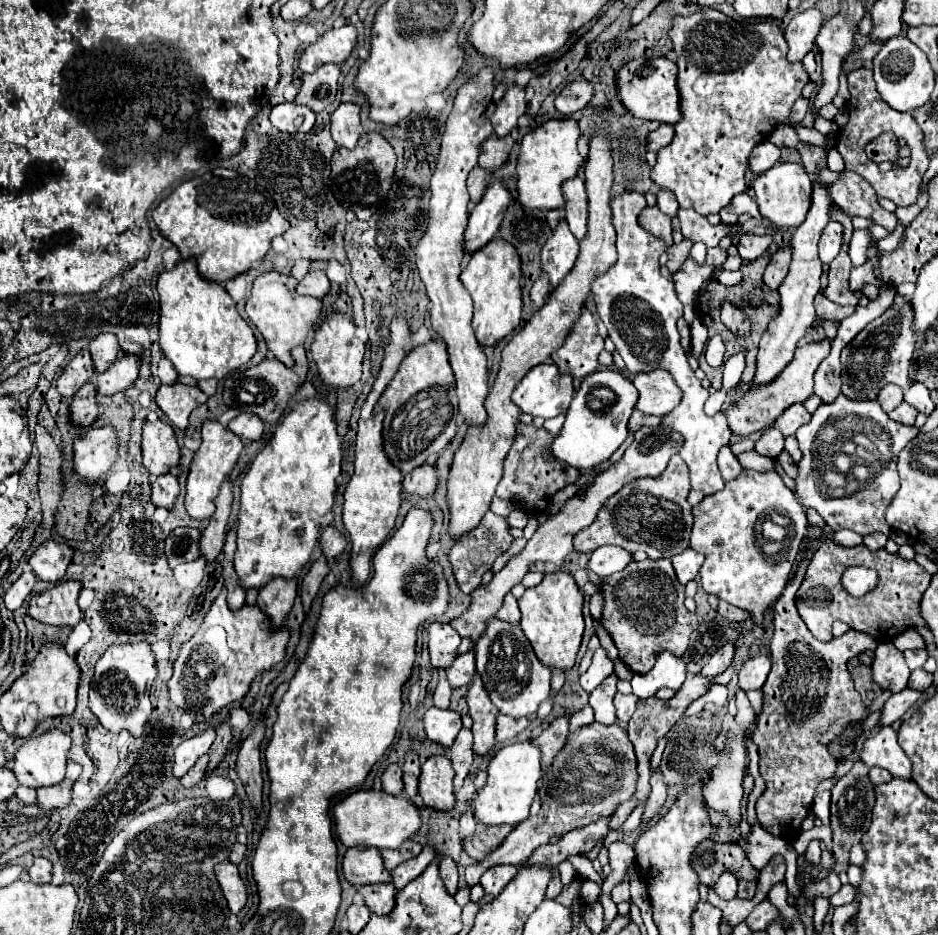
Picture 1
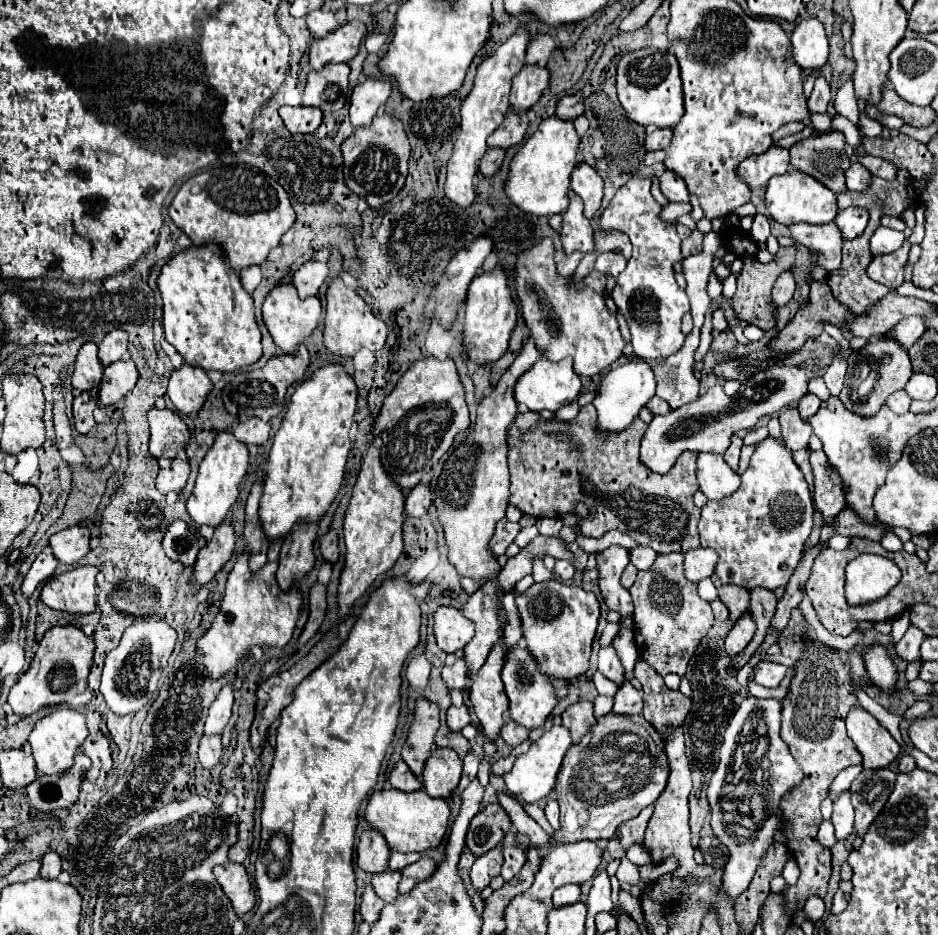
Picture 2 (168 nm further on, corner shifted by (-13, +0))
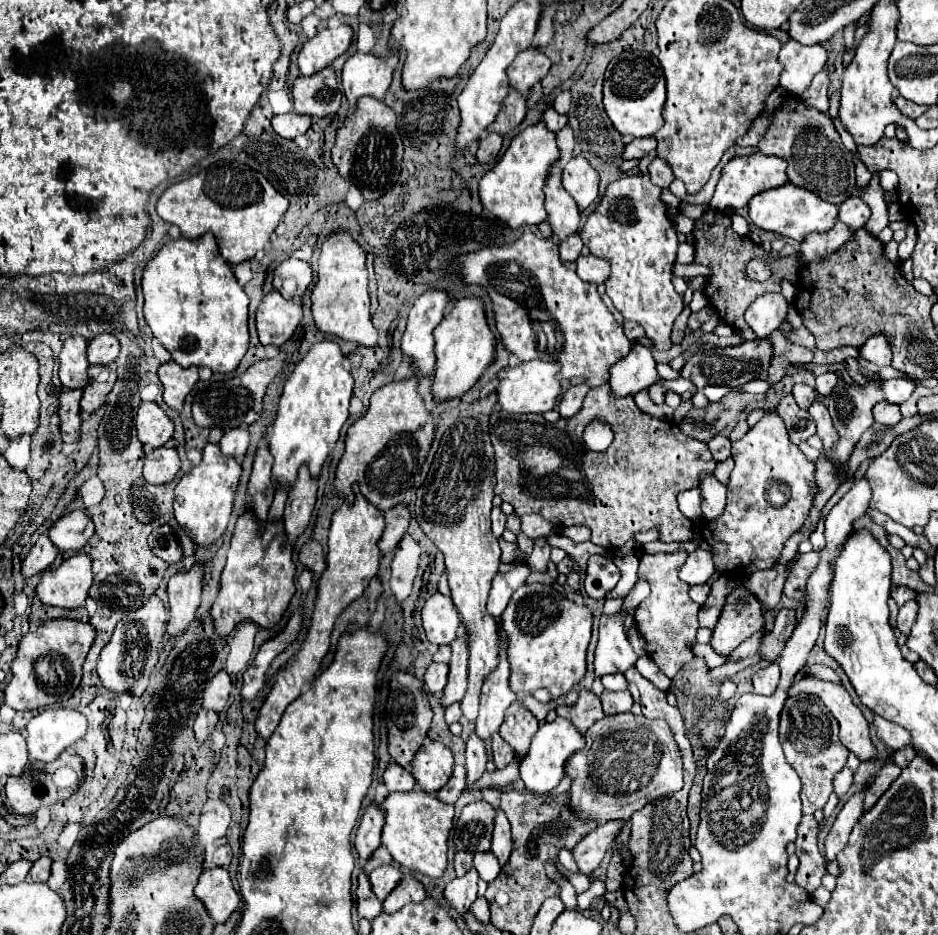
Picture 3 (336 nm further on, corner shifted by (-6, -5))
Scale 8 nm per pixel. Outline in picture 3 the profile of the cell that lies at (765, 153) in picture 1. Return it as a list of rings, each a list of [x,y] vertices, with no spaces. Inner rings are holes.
[[[759,151],[759,153],[753,153],[753,155],[749,155],[749,157],[733,157],[733,159],[723,167],[721,179],[719,179],[719,183],[717,183],[717,189],[715,189],[715,195],[713,195],[711,203],[709,203],[709,207],[711,207],[713,211],[725,211],[727,207],[741,209],[741,207],[745,207],[745,205],[751,201],[753,195],[787,183],[785,169],[787,169],[787,163],[785,163],[781,157],[765,155],[765,153],[761,153],[761,151]]]

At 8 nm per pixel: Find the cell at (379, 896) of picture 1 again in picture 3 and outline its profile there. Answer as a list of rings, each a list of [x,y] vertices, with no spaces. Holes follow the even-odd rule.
[[[385,865],[385,867],[371,871],[369,881],[371,881],[371,889],[377,895],[377,899],[385,901],[385,897],[397,887],[401,877],[403,877],[403,871],[399,865]]]

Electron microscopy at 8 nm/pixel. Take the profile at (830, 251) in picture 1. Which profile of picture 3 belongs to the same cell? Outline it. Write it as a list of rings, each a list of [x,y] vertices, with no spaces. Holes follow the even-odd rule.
[[[851,195],[845,203],[839,205],[839,221],[843,221],[853,231],[865,227],[869,215],[871,215],[869,207],[855,195]]]

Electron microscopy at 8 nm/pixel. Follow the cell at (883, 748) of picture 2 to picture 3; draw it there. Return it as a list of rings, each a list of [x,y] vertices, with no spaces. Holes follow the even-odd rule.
[[[803,677],[803,679],[795,681],[795,683],[789,687],[787,693],[789,693],[789,695],[797,695],[797,693],[801,693],[801,691],[817,695],[817,697],[829,707],[829,711],[833,713],[833,717],[839,721],[839,727],[841,727],[839,739],[841,739],[841,743],[843,743],[851,753],[855,753],[859,761],[869,763],[869,761],[875,761],[875,759],[877,759],[877,749],[875,749],[875,745],[873,745],[873,741],[871,741],[871,737],[869,737],[869,723],[867,723],[867,719],[863,717],[861,709],[851,701],[849,693],[847,693],[841,685],[833,685],[833,683],[827,683],[827,681],[819,681],[819,679],[815,679],[815,677]]]

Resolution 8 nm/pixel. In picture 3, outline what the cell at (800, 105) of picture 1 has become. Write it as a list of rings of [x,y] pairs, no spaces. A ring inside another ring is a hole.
[[[819,71],[811,85],[805,89],[805,93],[801,95],[803,103],[817,109],[819,113],[827,113],[829,109],[829,99],[827,99],[827,87],[829,87],[829,77],[825,71]]]

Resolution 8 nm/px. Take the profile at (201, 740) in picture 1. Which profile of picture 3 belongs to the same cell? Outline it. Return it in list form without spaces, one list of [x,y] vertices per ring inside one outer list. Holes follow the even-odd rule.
[[[221,671],[219,675],[213,677],[213,681],[205,687],[205,697],[203,697],[203,709],[207,711],[215,711],[221,713],[227,699],[229,699],[229,691],[231,691],[231,677]]]

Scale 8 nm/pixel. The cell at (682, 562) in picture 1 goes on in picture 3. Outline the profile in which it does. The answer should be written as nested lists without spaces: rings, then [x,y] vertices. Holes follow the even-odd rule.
[[[695,549],[685,565],[681,567],[679,571],[679,579],[685,581],[687,585],[697,585],[697,583],[707,583],[707,579],[713,575],[715,567],[713,567],[713,561],[711,561],[711,555],[709,551],[705,549]]]

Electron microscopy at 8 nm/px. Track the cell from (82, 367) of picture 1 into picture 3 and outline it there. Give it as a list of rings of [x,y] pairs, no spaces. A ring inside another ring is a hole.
[[[79,335],[69,337],[63,343],[63,349],[59,353],[59,377],[65,389],[83,389],[89,379],[87,379],[87,341]]]

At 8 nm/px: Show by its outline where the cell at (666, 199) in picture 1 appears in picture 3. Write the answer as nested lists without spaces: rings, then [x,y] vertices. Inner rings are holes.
[[[653,159],[653,163],[649,165],[649,175],[651,175],[651,181],[661,189],[667,189],[675,179],[671,167],[663,159]]]

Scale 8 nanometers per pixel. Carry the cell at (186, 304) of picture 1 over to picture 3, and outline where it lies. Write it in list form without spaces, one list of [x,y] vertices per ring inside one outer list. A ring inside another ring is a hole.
[[[213,233],[195,241],[181,237],[165,243],[145,267],[143,295],[145,321],[175,363],[209,367],[217,373],[231,373],[239,367],[249,347],[249,297],[223,261]]]

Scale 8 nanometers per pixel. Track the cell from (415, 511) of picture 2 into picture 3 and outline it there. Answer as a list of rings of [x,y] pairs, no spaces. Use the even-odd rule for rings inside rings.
[[[397,505],[389,511],[385,511],[385,521],[387,521],[387,527],[381,537],[381,553],[389,553],[399,545],[399,541],[403,539],[403,535],[409,529],[411,513],[409,513],[407,505]]]

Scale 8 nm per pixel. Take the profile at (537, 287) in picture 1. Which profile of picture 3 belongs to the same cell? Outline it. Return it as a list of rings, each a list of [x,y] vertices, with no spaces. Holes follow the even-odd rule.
[[[571,235],[569,239],[565,239],[565,243],[559,245],[559,251],[561,251],[561,263],[577,261],[577,257],[581,255],[581,249],[583,249],[583,241],[581,241],[579,235]]]

